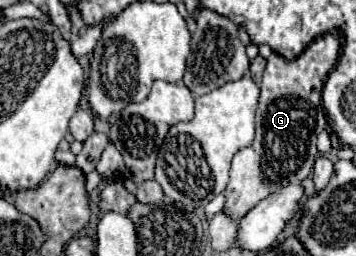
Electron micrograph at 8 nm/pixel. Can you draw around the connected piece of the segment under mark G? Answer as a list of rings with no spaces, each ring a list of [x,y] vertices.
[[[325,34],[291,62],[275,52],[267,58],[259,106],[255,110],[255,140],[249,148],[235,152],[231,162],[231,180],[225,188],[225,206],[235,220],[245,216],[271,192],[287,184],[299,184],[311,174],[315,156],[319,156],[315,146],[317,134],[327,126],[321,88],[329,70],[337,62],[339,48],[337,34]]]

